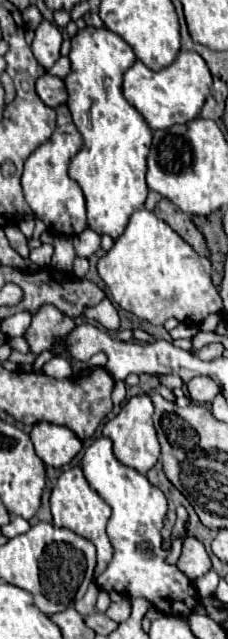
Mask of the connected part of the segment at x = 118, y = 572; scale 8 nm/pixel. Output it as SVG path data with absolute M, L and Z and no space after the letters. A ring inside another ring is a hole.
M97 438L83 454L81 470L89 486L111 506L113 514L107 524L107 536L113 546L113 560L107 570L97 578L97 586L105 592L119 592L131 598L147 598L151 604L169 616L189 616L199 604L193 582L177 568L165 564L167 550L161 548L163 516L167 500L163 492L153 486L143 474L121 464L111 450L109 438Z

